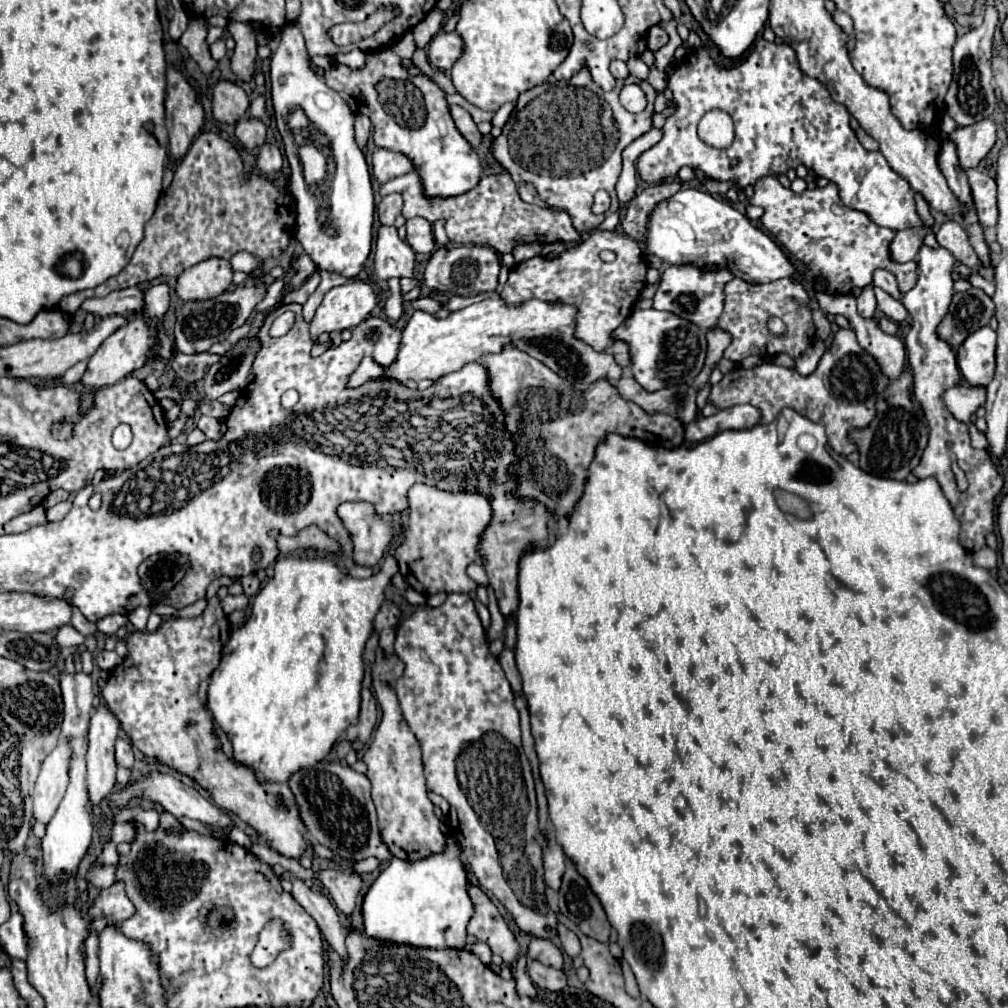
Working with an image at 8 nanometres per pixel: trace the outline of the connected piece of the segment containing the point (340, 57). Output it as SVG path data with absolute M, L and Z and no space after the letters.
M355 49L348 53L338 54L336 60L340 64L349 66L350 68L356 70L364 66L365 63L365 53L359 49Z

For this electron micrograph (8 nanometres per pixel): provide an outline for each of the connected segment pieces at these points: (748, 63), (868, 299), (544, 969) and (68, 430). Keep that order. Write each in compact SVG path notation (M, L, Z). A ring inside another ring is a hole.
M757 38L749 56L731 70L719 68L709 58L709 52L705 48L699 48L693 54L689 54L683 62L679 62L677 70L669 76L669 88L673 92L675 110L671 118L667 118L667 122L663 124L661 140L653 148L643 152L637 160L639 172L645 182L661 182L667 176L677 176L681 166L691 166L703 170L709 178L719 182L735 178L739 182L739 190L745 190L749 184L755 184L763 176L779 176L785 174L789 168L797 168L799 164L803 164L817 176L837 184L843 204L853 210L865 212L875 224L891 228L895 232L923 226L923 220L915 210L913 190L909 182L889 166L881 152L869 152L859 144L849 124L849 110L843 104L837 104L819 80L801 72L795 50L789 44L775 44ZM713 108L719 108L733 118L735 140L733 146L727 150L711 148L697 136L697 124L701 116Z
M871 286L863 288L863 292L857 296L857 310L863 318L873 318L875 314L875 308L877 308L877 302L875 302L875 296L871 294Z
M531 960L529 962L527 974L531 976L531 980L539 988L545 988L545 990L551 990L551 992L559 992L567 984L567 978L565 978L563 970L555 970L551 966L545 966L539 960Z
M55 422L51 426L51 434L57 440L67 440L73 436L73 426L75 426L75 422Z

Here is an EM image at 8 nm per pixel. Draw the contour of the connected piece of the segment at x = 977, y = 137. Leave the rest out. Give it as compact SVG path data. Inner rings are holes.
M985 118L977 124L957 128L951 134L951 138L955 140L955 146L957 146L959 164L963 168L977 168L981 158L987 156L987 152L993 148L997 140L997 124Z

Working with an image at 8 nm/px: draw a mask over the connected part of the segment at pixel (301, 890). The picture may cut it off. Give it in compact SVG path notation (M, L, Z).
M283 872L283 878L293 884L293 898L305 908L305 912L317 922L327 946L335 950L341 958L341 962L347 962L347 950L345 950L345 932L339 922L339 914L335 906L329 902L325 894L313 894L309 886L305 886L303 880L293 876L291 872Z

